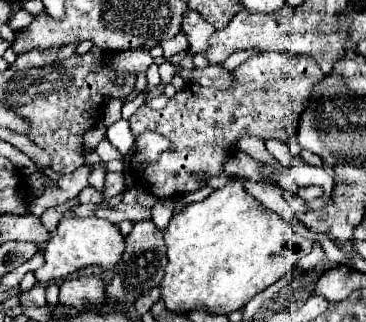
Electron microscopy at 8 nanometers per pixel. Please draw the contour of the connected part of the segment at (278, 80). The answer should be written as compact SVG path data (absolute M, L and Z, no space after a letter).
M260 52L234 70L234 80L236 86L228 90L188 84L184 92L176 94L162 110L140 106L130 116L134 136L154 130L172 142L172 150L164 152L156 164L150 164L144 170L142 180L150 184L154 196L172 198L174 194L182 196L198 190L200 184L192 178L192 174L204 172L206 176L218 176L224 160L234 150L234 144L246 134L264 140L276 138L282 142L296 138L300 116L312 96L310 92L318 82L324 80L324 74L316 60L308 58L306 54Z

